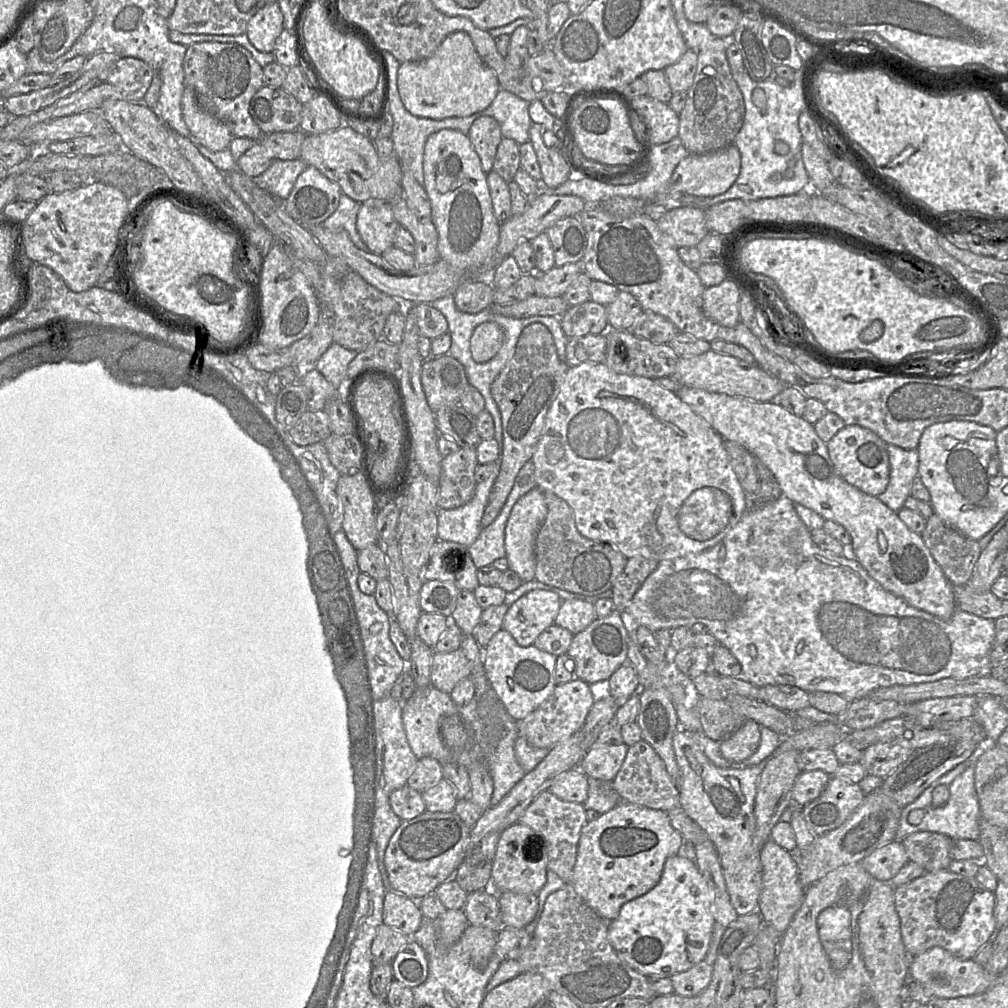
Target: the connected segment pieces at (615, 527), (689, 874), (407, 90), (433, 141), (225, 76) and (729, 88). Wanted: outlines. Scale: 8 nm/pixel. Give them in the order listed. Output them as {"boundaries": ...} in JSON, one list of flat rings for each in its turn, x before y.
{"boundaries":[[[584,362,577,366,570,366,568,368,560,392,547,412,542,435,540,437,536,451,531,461,534,464,534,477,536,480,537,487,539,487,542,491,551,491,566,501,566,503,573,511,575,526,578,532,582,536,589,538,593,541,608,543,609,545,618,549,627,558,634,556,642,556,644,558,653,559,658,562,661,562,664,560,672,560,684,557,689,554,702,552,718,544,726,536,726,534,739,522,742,515,748,508,747,497,732,468,728,452,724,446,723,437,704,418,694,413,689,407,689,405,683,402,676,395,676,393,669,391,668,389,659,385,654,379,646,378,643,376,632,376,616,373,610,367,608,367,605,362]],[[674,855,665,862,658,884,646,894,625,903,618,917,608,922,608,940,618,956,641,974,671,977,705,960,716,922,711,904,710,888,698,866,686,857]],[[455,31,428,58,400,64,397,86,405,108,414,116,441,120,467,117,491,105,500,90,494,70,479,56,465,31]],[[441,129,429,135,424,147,423,169,424,189,431,202,431,220,438,233,440,258,458,269,481,270,492,259,499,242,500,224,493,212,487,174,468,135,453,129]],[[194,43,187,47,183,70,184,87,194,90,203,110,225,124,234,137,259,141,263,132,253,120,249,105,255,93,265,85,263,67,246,48,236,43]],[[733,35,715,37,698,49,696,74,687,91,685,107,679,114,678,137,690,154,711,153,729,146,743,125,744,99,732,76,726,54,730,43,734,43]]]}

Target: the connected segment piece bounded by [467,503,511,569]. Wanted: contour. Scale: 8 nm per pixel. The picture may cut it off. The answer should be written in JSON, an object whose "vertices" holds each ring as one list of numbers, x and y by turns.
{"vertices":[[504,503,496,519,483,528,476,540,467,547,477,569,505,557,505,527,510,512]]}

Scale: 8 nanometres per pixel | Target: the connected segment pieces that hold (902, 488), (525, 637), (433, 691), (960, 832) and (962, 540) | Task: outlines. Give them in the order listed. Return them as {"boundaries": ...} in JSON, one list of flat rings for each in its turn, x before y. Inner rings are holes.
{"boundaries":[[[887,445,890,464,890,479,883,493,877,496,887,507,899,512,910,496,912,482,918,475,918,450,904,450,895,445]],[[535,589,508,607,502,628,522,647,532,645,538,635,554,624,562,599,554,592]],[[433,685,417,688,410,699,402,702,402,722,408,743,416,758,431,757,441,765,454,763,453,755,441,737,440,720,446,715,458,713,460,707,452,701,450,694,438,690]],[[977,747,976,751,969,759,957,765,953,770,935,780,916,800,902,809,895,840,902,840,909,834,924,831,944,834,950,837,952,840,979,840,979,822,981,819,981,814,979,809,978,796,974,784,974,760,976,759,979,752,980,749],[941,785,948,787,950,796,944,806,936,808,932,805,932,794,936,787],[919,809,923,810,924,812,923,819,917,825,911,824,908,820,909,814,912,811]],[[935,513,920,535,948,581,953,586,965,585,982,550,978,541,951,528]]]}

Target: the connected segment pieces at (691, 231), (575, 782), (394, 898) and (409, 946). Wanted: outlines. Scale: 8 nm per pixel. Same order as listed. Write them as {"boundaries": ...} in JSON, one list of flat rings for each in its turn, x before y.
{"boundaries":[[[695,207,674,208,657,224,677,247,695,247,709,233,704,211]],[[580,768,572,769,558,776,548,791,561,800,583,804,588,798,589,778]],[[386,892,383,907,383,924,405,935,413,935,421,926,423,915,419,902,397,892]],[[415,941,407,943,392,961,394,979,409,988,425,982,428,976,428,959,423,948]]]}

